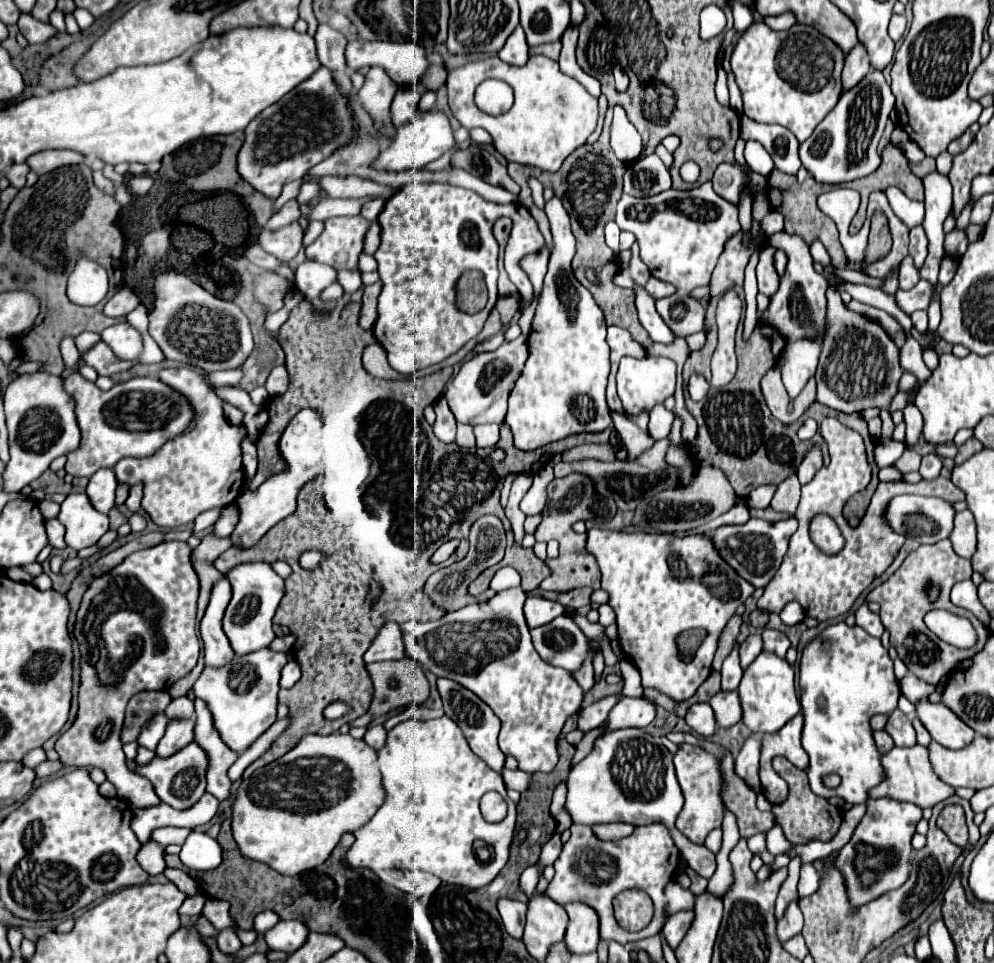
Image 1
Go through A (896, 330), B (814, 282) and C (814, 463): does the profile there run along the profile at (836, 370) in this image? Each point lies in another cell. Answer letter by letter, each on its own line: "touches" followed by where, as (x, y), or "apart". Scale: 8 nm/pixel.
A: touches (879, 325)
B: touches (824, 326)
C: apart

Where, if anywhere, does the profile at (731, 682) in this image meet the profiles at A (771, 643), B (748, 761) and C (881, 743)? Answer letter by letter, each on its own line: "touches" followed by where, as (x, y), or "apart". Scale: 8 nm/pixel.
A: apart
B: apart
C: apart

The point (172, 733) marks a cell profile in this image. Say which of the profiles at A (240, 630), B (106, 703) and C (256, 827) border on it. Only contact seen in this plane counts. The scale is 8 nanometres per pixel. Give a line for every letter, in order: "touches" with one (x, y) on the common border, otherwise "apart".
A: apart
B: apart
C: apart

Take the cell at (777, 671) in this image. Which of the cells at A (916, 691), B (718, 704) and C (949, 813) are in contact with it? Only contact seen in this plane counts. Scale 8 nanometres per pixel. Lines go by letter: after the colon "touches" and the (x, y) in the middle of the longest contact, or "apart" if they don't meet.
A: apart
B: touches (740, 704)
C: apart

